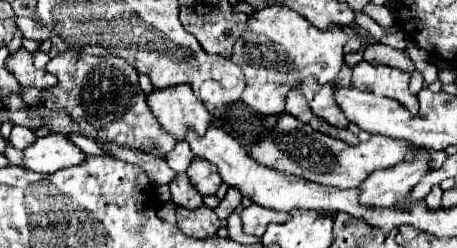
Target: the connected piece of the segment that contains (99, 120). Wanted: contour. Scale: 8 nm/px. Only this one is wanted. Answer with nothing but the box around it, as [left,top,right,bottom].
[44,52,176,158]

